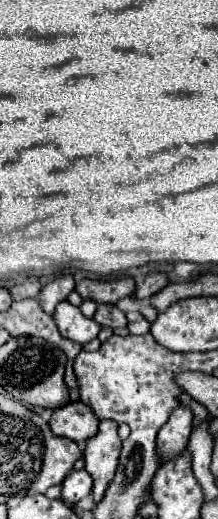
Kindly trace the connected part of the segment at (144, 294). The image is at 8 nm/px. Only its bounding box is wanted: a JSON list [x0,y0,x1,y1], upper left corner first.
[135,272,167,300]

